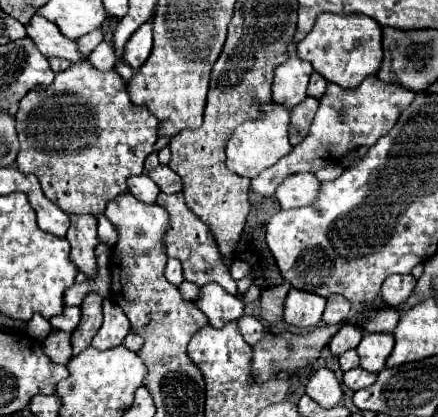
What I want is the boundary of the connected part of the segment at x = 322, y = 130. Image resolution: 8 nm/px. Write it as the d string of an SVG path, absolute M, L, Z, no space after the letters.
M368 75L354 89L344 89L336 83L328 83L326 93L320 97L320 107L316 111L316 117L310 125L306 139L300 145L296 145L286 157L282 157L274 167L268 167L258 177L254 177L250 183L250 189L256 195L272 197L276 187L286 175L298 173L298 171L314 173L320 167L336 163L348 149L374 143L374 139L378 139L380 135L386 135L394 127L400 111L404 111L404 107L408 107L412 99L414 99L412 91L400 85L384 83L376 75Z

